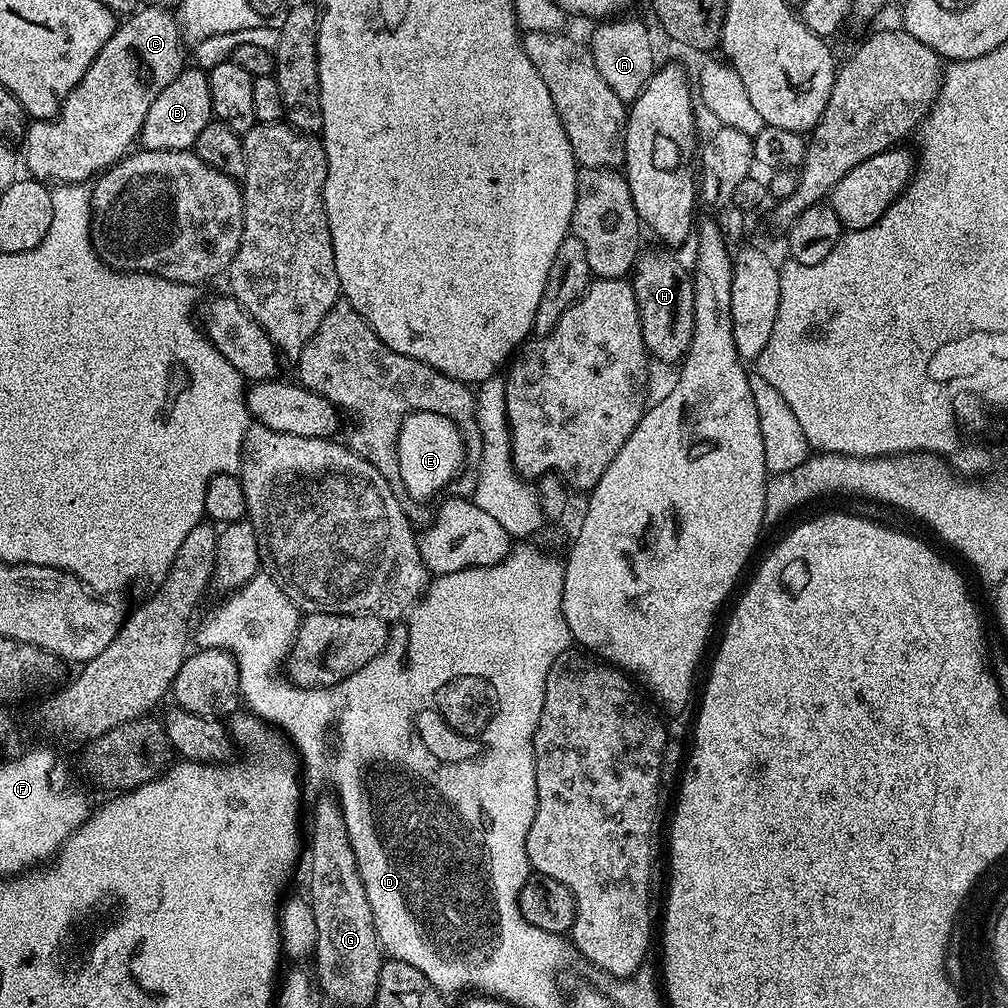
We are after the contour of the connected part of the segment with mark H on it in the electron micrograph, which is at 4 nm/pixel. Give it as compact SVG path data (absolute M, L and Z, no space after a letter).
M658 252L650 254L643 253L636 261L632 274L632 285L635 290L635 298L639 304L639 318L642 326L642 336L645 349L656 359L656 357L668 364L679 363L685 353L688 352L689 344L693 338L693 298L695 296L695 285L691 275L674 258L664 256Z

